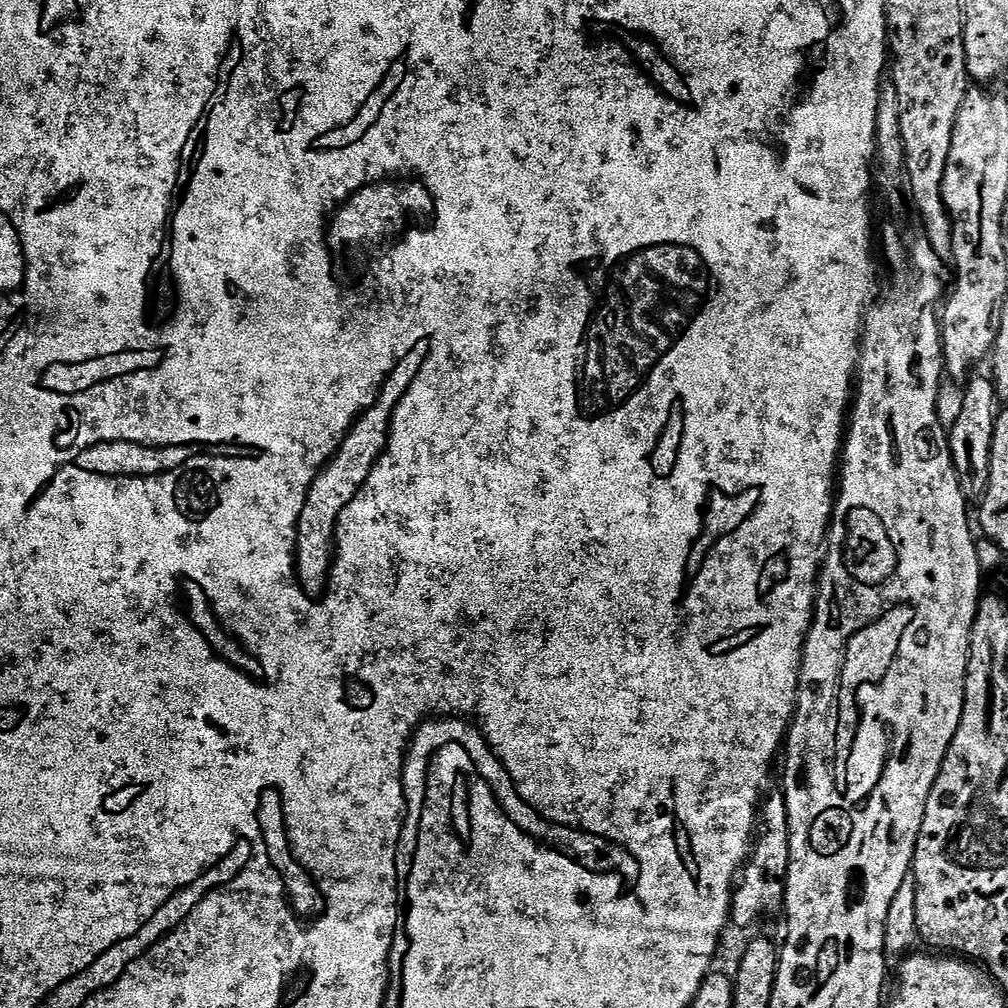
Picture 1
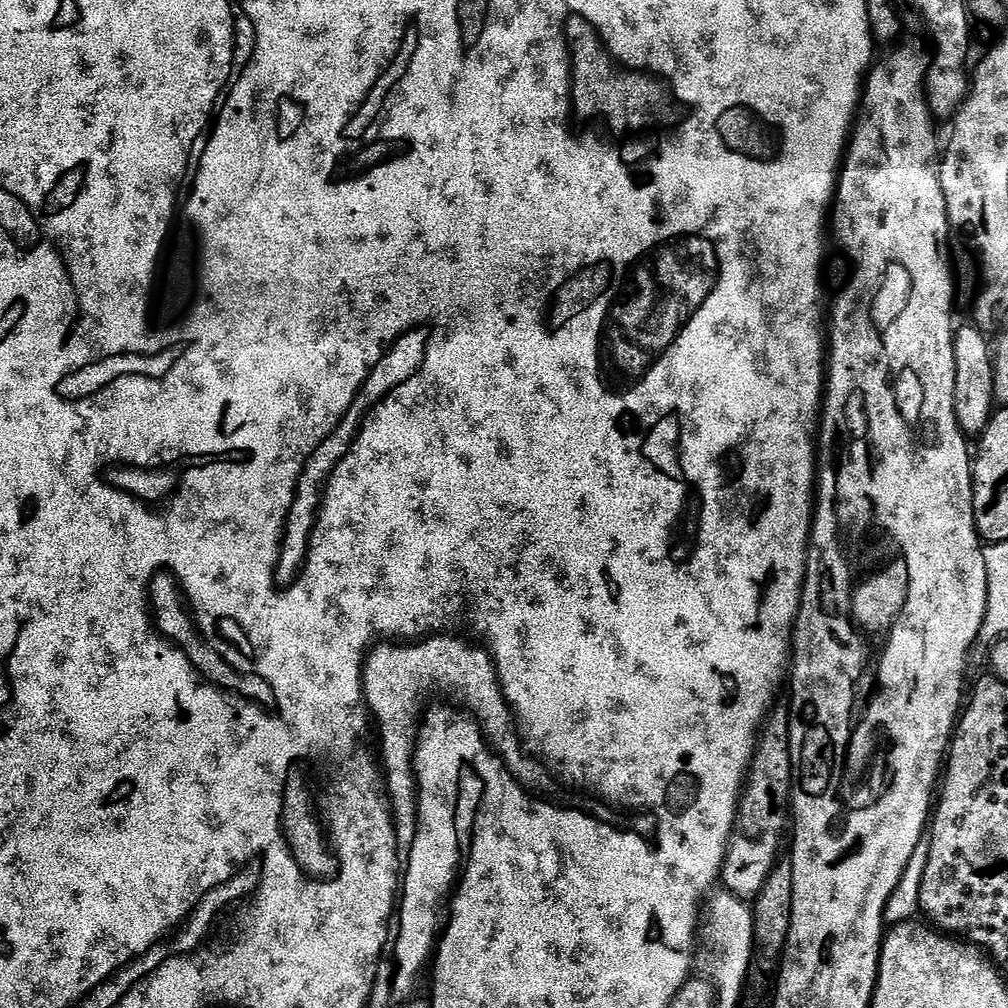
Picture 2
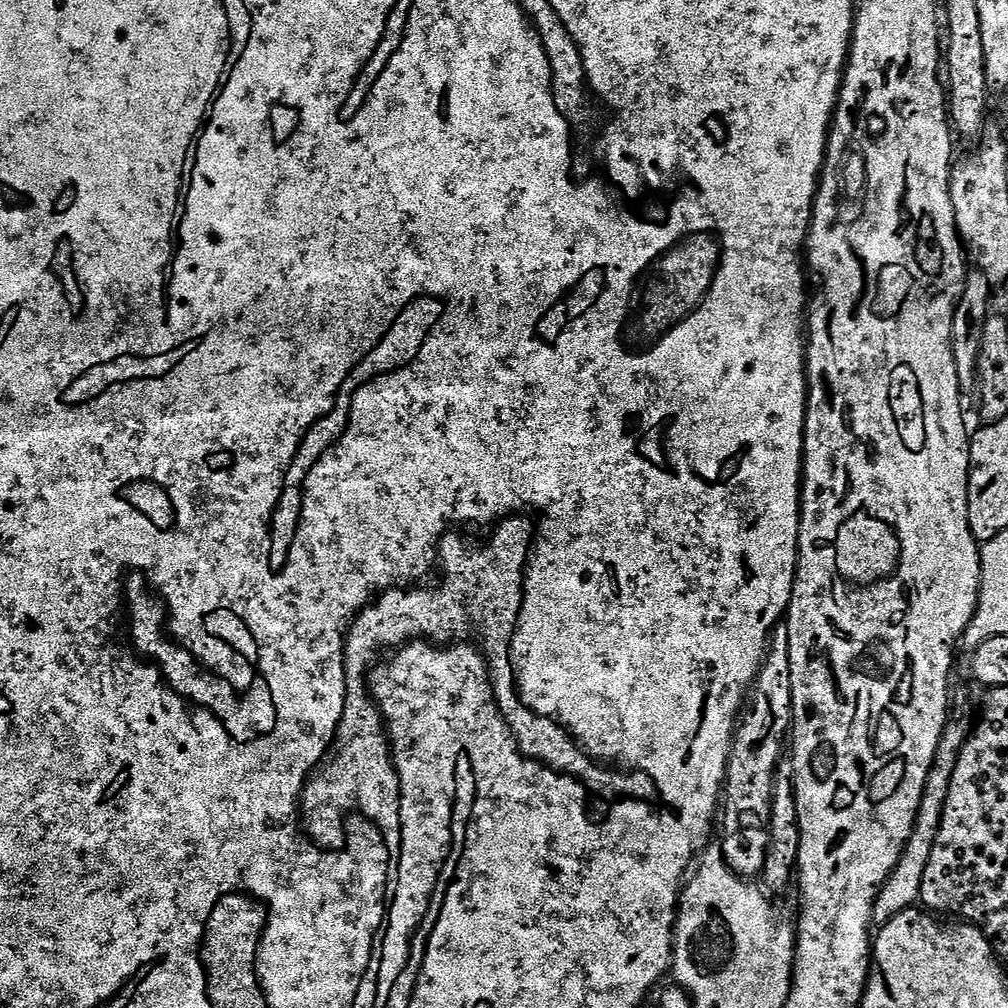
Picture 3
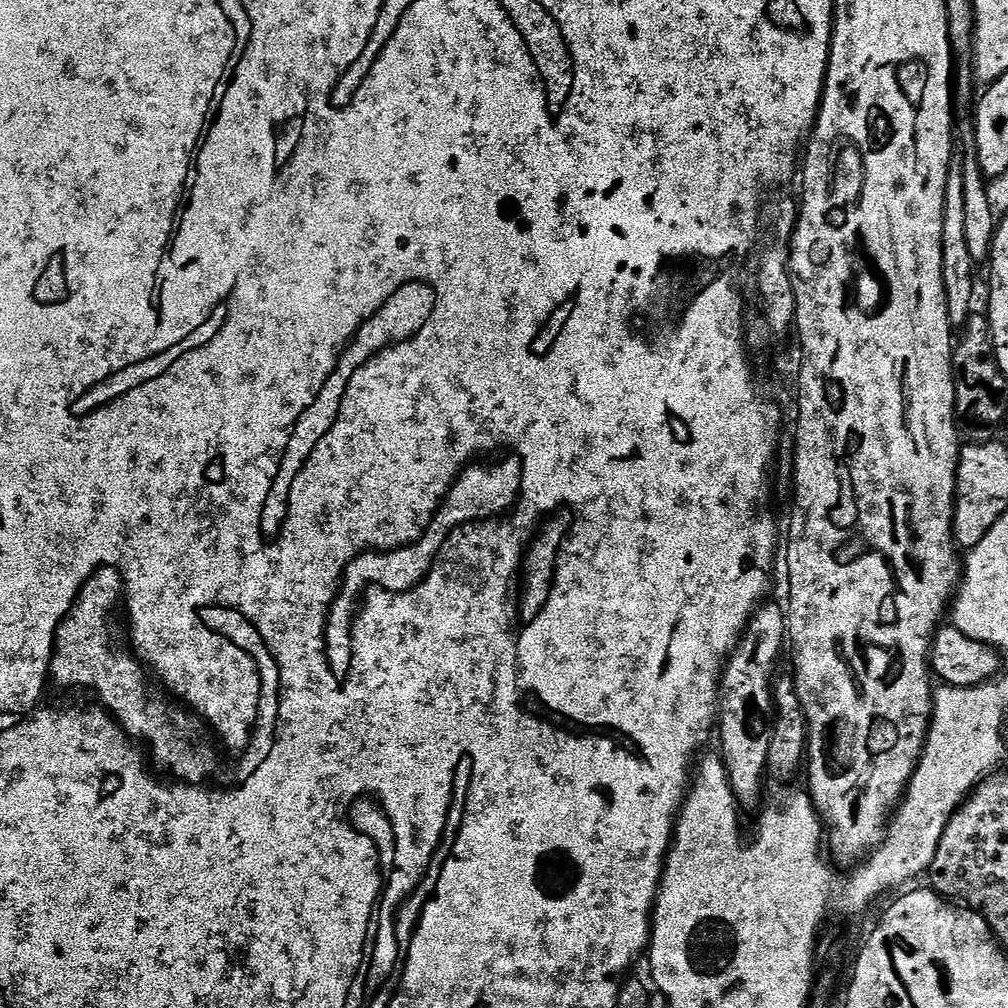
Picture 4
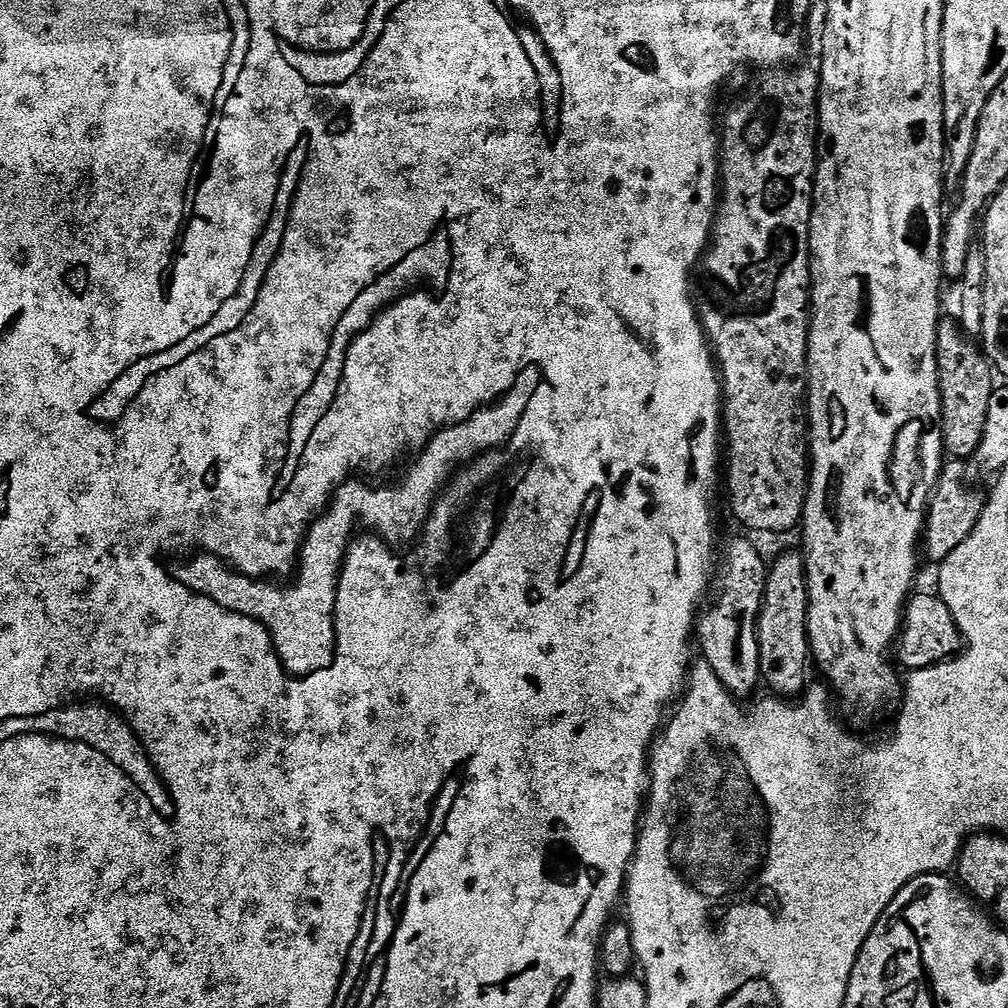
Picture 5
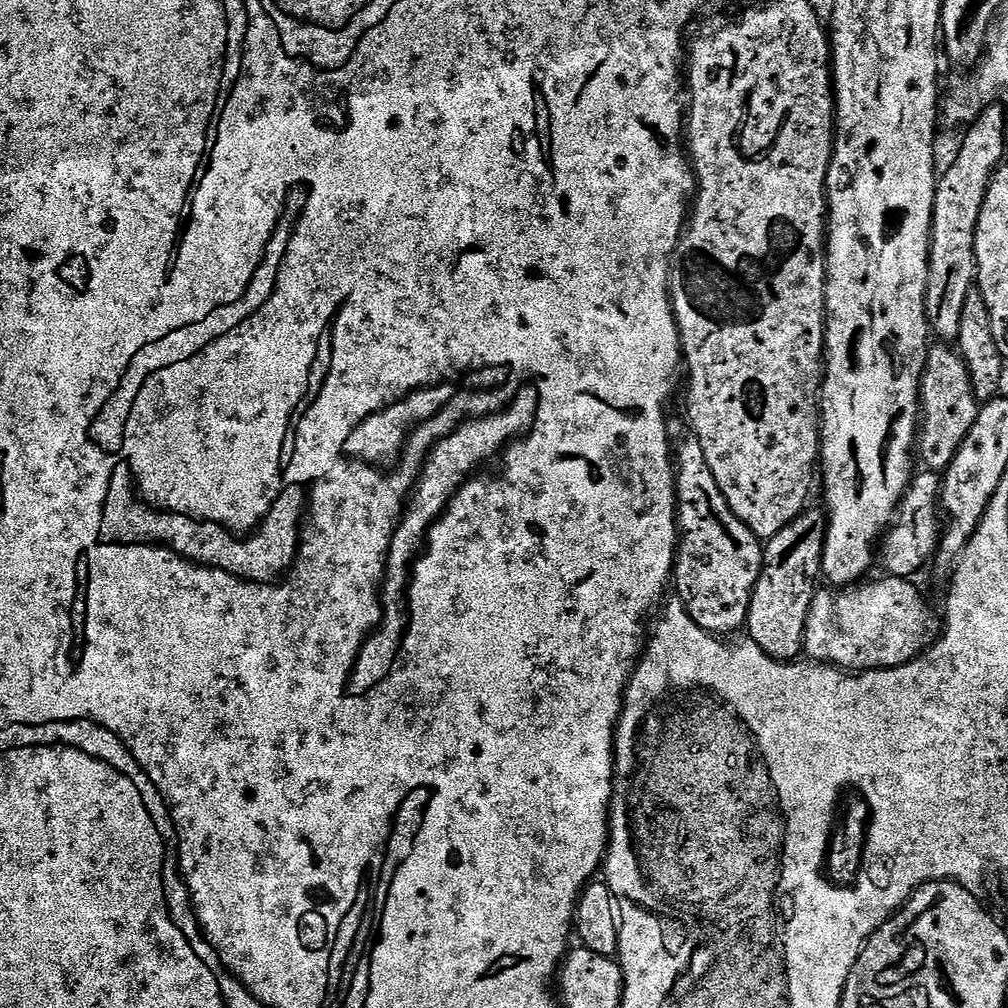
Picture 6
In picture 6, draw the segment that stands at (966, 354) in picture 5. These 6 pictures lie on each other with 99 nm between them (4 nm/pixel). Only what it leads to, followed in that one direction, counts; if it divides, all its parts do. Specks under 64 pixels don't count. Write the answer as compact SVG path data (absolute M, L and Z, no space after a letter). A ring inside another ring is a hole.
M942 342L931 345L925 356L924 373L920 382L918 460L919 463L920 460L924 463L925 469L938 473L943 473L947 469L970 432L971 426L977 421L979 405L973 394L968 367L959 353Z

